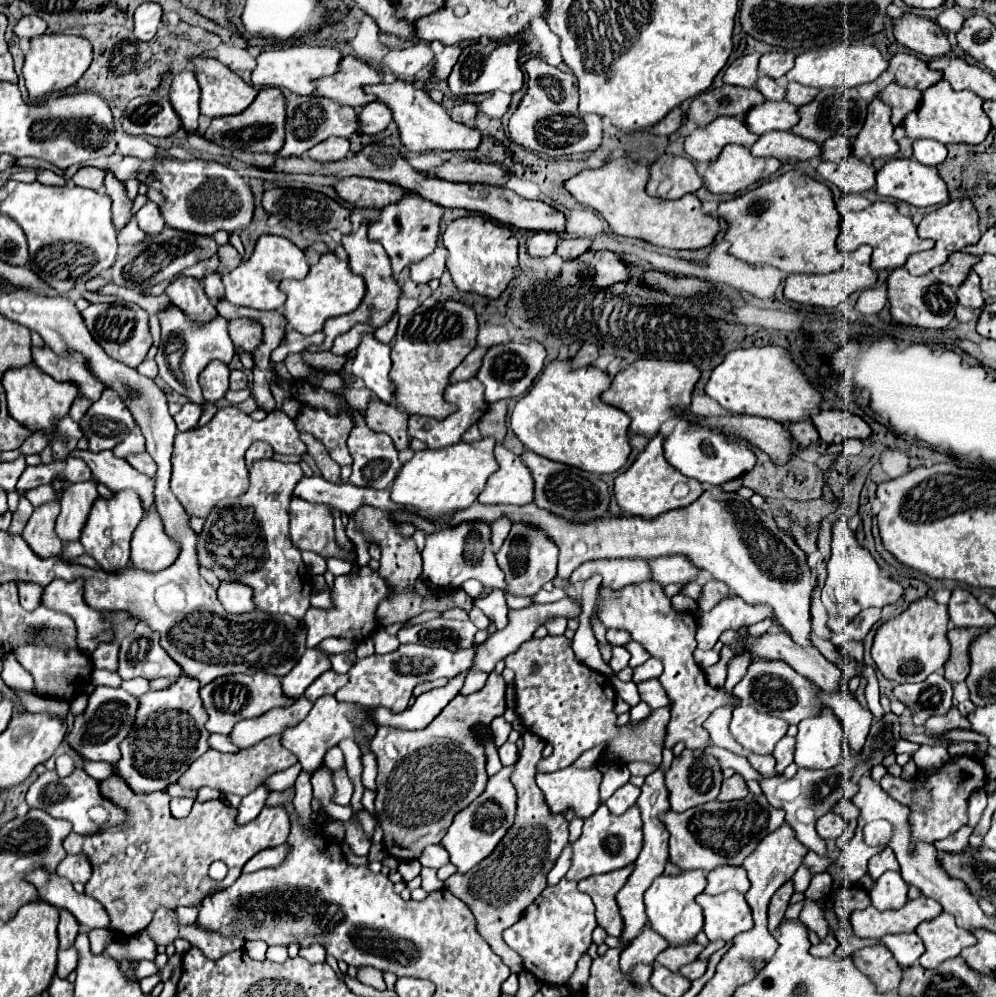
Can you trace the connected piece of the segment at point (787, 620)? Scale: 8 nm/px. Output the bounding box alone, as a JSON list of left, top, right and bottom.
[446,486,812,648]

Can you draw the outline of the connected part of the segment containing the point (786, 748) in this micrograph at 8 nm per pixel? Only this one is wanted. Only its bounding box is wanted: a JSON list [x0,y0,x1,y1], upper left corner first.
[774,738,794,774]

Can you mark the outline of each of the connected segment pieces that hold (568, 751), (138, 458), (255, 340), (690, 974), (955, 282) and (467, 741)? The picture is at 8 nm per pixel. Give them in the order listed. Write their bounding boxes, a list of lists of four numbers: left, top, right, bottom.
[[504,636,670,772],[126,452,156,478],[230,318,264,354],[680,959,708,980],[932,252,980,290],[368,674,506,860]]

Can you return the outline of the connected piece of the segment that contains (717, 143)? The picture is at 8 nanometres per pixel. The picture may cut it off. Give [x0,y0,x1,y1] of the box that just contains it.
[684,118,758,162]

